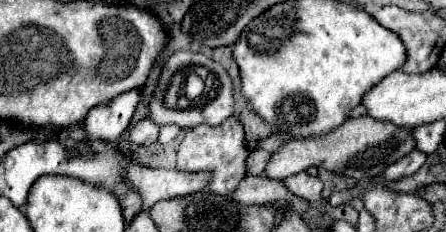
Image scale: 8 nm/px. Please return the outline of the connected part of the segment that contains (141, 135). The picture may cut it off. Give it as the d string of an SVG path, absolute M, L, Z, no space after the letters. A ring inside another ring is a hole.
M141 119L129 129L129 141L135 145L151 145L157 141L157 133L159 125L155 125L151 119Z

